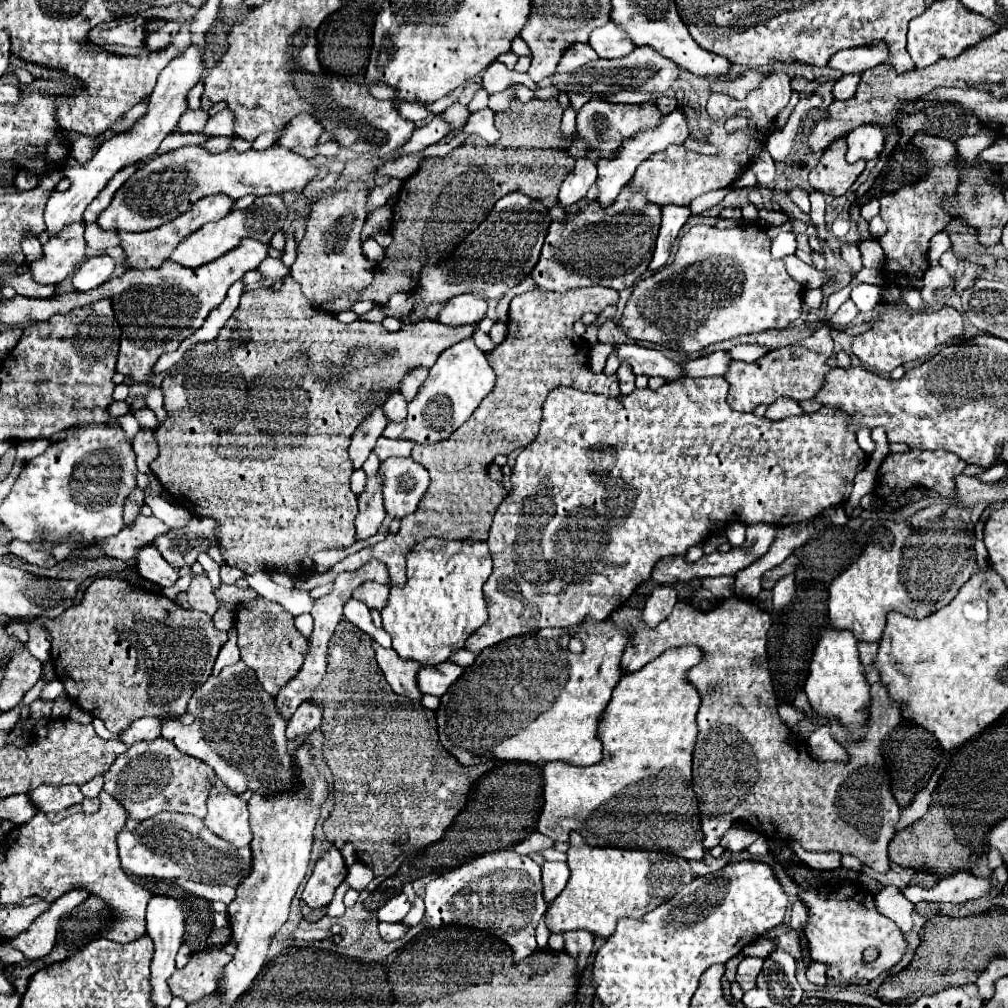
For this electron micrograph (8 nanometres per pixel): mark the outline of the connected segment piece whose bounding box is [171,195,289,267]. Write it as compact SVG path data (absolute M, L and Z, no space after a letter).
M263 195L263 197L257 197L255 199L255 215L249 215L247 211L231 211L221 221L203 225L203 229L199 229L199 233L193 233L191 237L185 237L181 241L181 245L177 245L177 249L171 255L171 261L179 263L183 267L199 267L199 265L211 263L211 261L219 259L221 255L233 251L235 247L239 247L239 243L245 237L255 237L257 241L261 241L261 243L267 245L277 231L285 229L287 215L289 215L289 211L287 211L281 195Z

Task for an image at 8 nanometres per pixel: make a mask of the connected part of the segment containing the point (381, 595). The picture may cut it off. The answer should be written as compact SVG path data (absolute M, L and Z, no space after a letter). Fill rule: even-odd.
M367 583L355 589L353 593L353 599L363 601L369 609L377 611L381 611L387 605L387 597L389 597L389 585L379 585L379 583Z

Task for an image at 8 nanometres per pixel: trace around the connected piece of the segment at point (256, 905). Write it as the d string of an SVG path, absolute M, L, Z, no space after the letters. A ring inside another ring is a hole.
M307 745L295 751L295 759L303 785L299 791L281 793L273 799L265 799L255 793L247 803L251 813L249 823L255 831L255 839L251 841L253 871L237 887L237 899L229 905L229 921L233 929L233 939L237 943L237 953L223 969L223 977L219 979L219 985L223 987L221 1003L233 1003L243 991L249 989L253 979L259 975L269 943L287 921L291 899L307 873L313 845L313 829L319 819L321 803L327 799L327 783L317 773Z

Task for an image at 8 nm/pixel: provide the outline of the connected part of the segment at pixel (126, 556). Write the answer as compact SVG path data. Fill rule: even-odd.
M137 517L135 525L131 527L123 527L119 531L119 535L109 537L107 541L99 543L97 547L103 549L109 557L117 557L123 561L129 561L133 557L137 557L139 549L143 549L145 545L151 545L155 541L155 537L169 533L169 527L159 521L157 517Z

